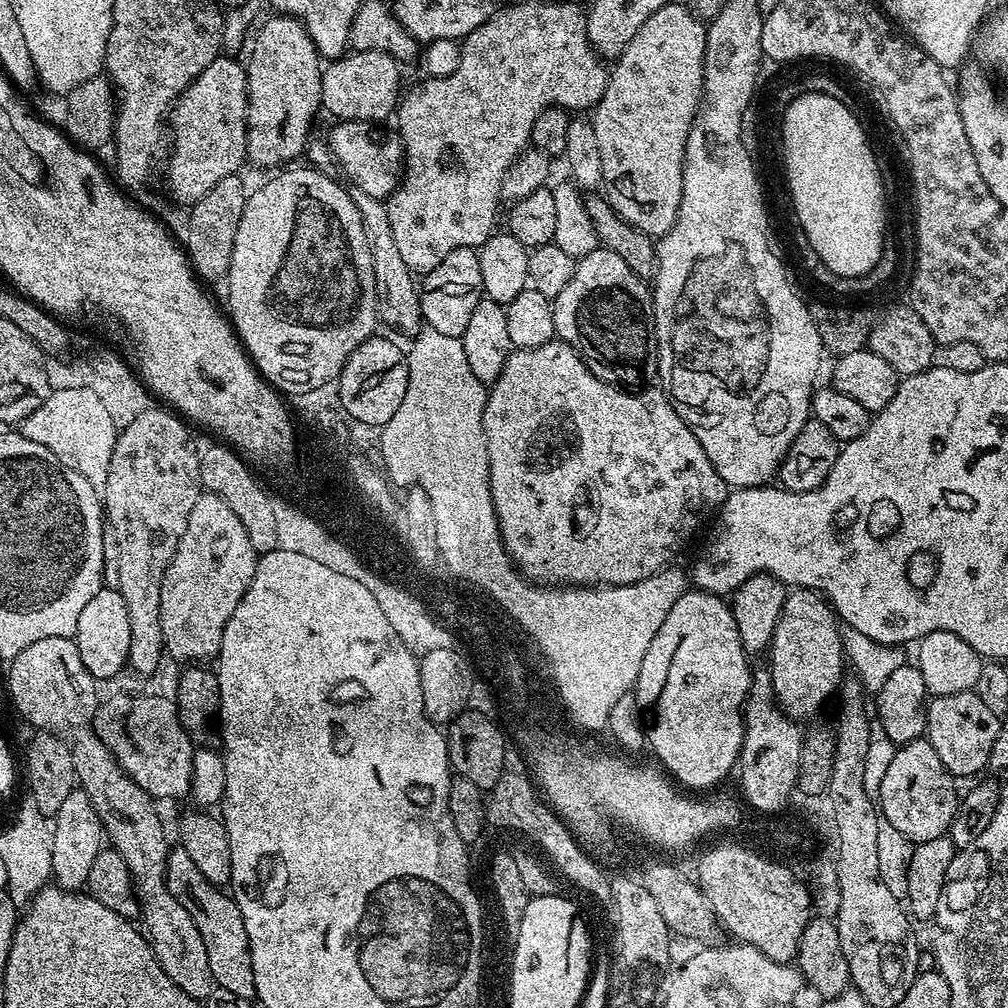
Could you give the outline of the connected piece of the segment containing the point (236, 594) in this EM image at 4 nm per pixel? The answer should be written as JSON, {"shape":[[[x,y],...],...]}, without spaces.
{"shape":[[[201,491],[199,498],[194,502],[194,510],[190,510],[186,530],[178,542],[178,550],[174,550],[174,558],[166,570],[166,578],[162,578],[160,617],[164,652],[172,655],[180,666],[196,666],[220,655],[222,630],[226,630],[230,614],[234,614],[238,602],[242,602],[242,594],[246,594],[254,578],[257,559],[258,554],[254,546],[250,546],[246,526],[238,522],[238,514],[230,510],[230,506],[221,496]]]}

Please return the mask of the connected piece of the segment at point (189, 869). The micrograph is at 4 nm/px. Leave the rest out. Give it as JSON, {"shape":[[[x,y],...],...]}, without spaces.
{"shape":[[[179,846],[173,847],[168,853],[168,865],[166,866],[166,886],[170,890],[170,894],[174,894],[174,898],[178,898],[178,902],[182,902],[182,907],[186,910],[186,914],[190,914],[190,918],[194,918],[194,926],[198,926],[198,934],[202,934],[202,943],[206,946],[206,958],[210,961],[210,974],[212,975],[215,987],[230,990],[230,994],[238,994],[238,998],[246,998],[250,1001],[256,1000],[256,987],[254,986],[254,966],[250,962],[250,938],[246,938],[246,922],[242,922],[242,910],[238,910],[236,901],[223,887],[211,884],[202,873],[199,872],[198,866],[190,858],[190,854],[186,854],[186,850]]]}

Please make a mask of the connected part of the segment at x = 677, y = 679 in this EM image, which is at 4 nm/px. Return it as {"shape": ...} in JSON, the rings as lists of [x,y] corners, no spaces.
{"shape":[[[699,590],[684,592],[682,598],[674,602],[670,614],[666,614],[666,622],[662,622],[658,634],[654,634],[646,658],[642,658],[634,695],[646,729],[646,744],[685,789],[704,790],[700,788],[712,788],[722,783],[735,766],[736,759],[742,756],[746,744],[746,716],[740,713],[740,707],[752,684],[748,660],[750,656],[742,646],[731,607],[715,592]]]}

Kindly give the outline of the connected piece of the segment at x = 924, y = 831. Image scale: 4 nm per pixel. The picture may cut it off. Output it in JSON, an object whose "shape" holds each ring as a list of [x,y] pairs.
{"shape":[[[921,738],[897,747],[878,793],[878,811],[885,821],[894,826],[908,840],[919,842],[938,838],[951,829],[958,803],[957,781],[942,766],[942,758]]]}

